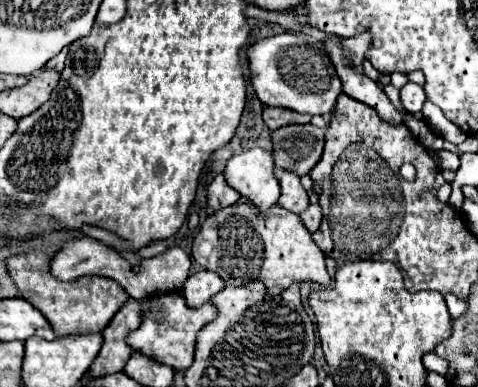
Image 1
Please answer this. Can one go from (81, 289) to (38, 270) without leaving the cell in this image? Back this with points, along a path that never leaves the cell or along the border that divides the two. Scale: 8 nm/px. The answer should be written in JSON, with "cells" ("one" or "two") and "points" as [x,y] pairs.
{"cells":"one","points":[[73,293]]}

